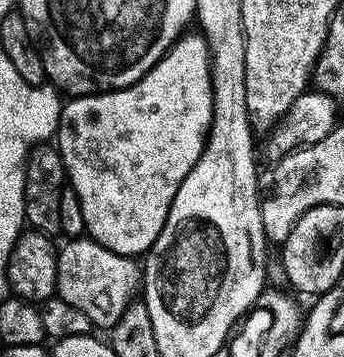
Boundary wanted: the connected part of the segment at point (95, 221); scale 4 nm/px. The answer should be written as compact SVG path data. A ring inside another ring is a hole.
M194 33L184 34L175 40L171 50L163 56L149 73L145 73L139 78L132 87L121 87L117 91L104 91L98 95L81 95L78 97L68 98L62 104L59 112L59 129L57 132L57 150L60 157L63 158L63 170L65 172L66 182L70 190L74 191L75 196L81 201L81 213L85 217L87 226L86 234L94 239L105 249L109 249L118 255L128 257L139 257L148 251L157 241L161 229L165 225L165 217L173 205L173 197L177 189L181 189L181 181L197 165L201 157L203 147L207 143L207 134L211 128L211 118L213 117L213 93L211 92L211 56L207 53L207 41L202 34Z

